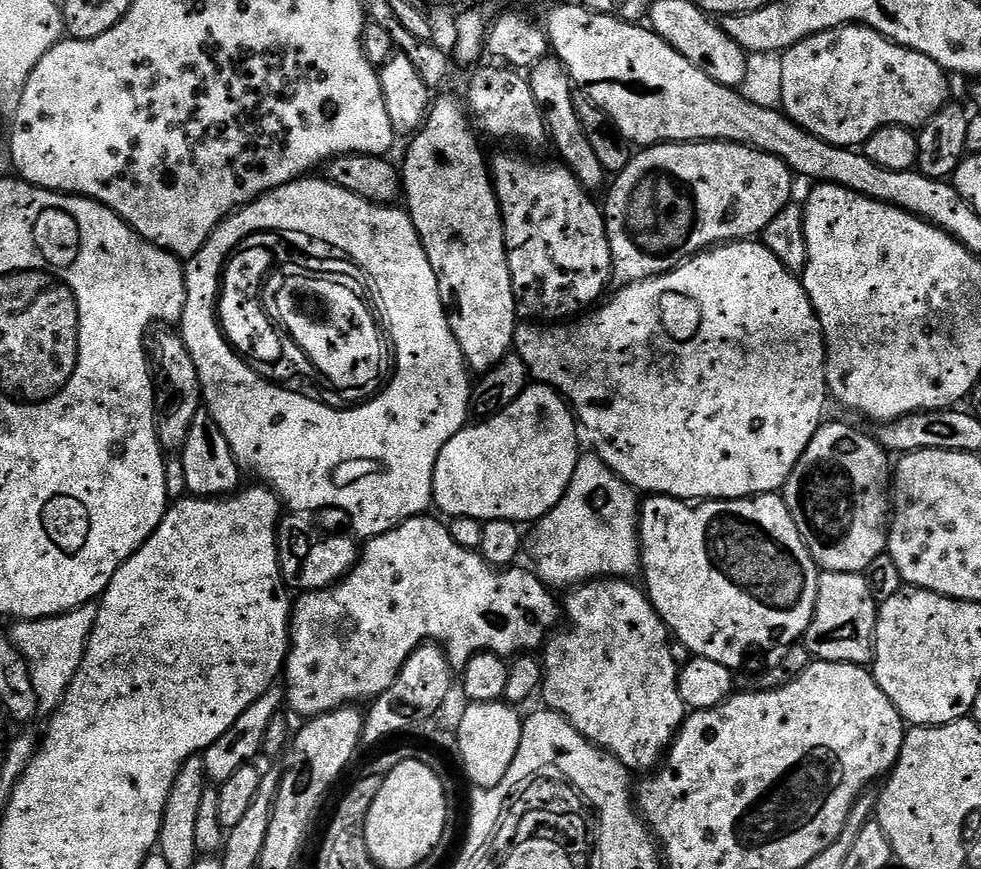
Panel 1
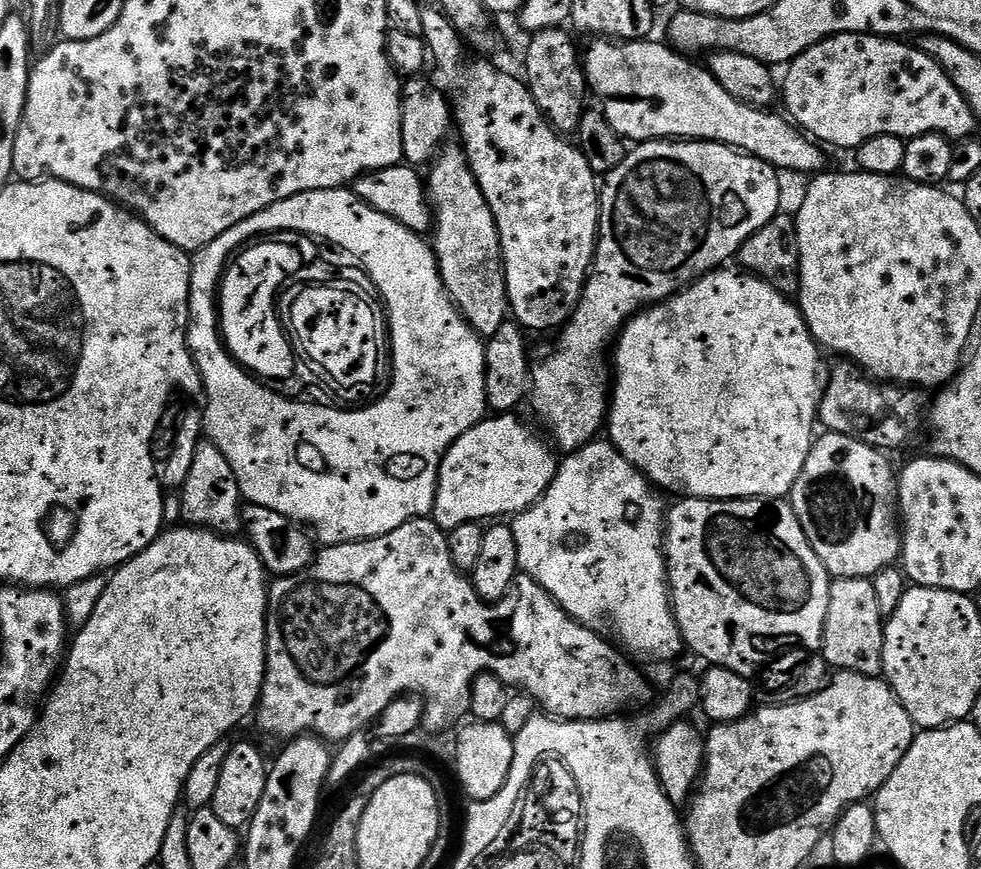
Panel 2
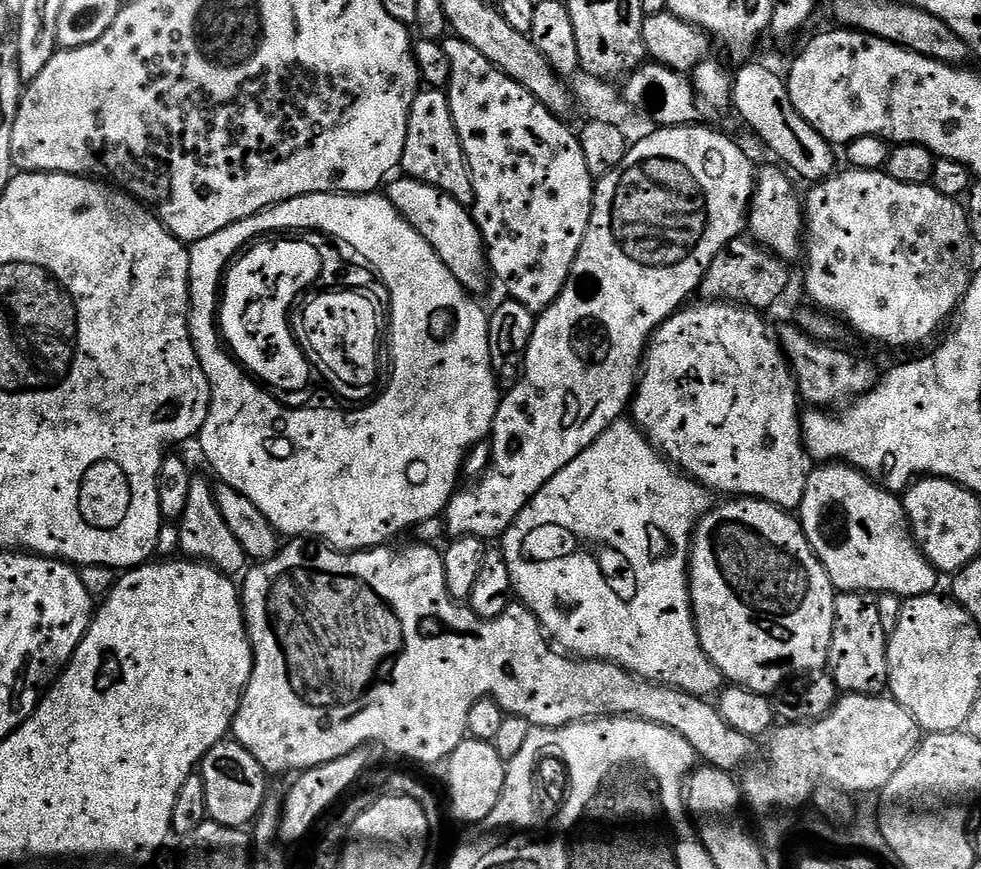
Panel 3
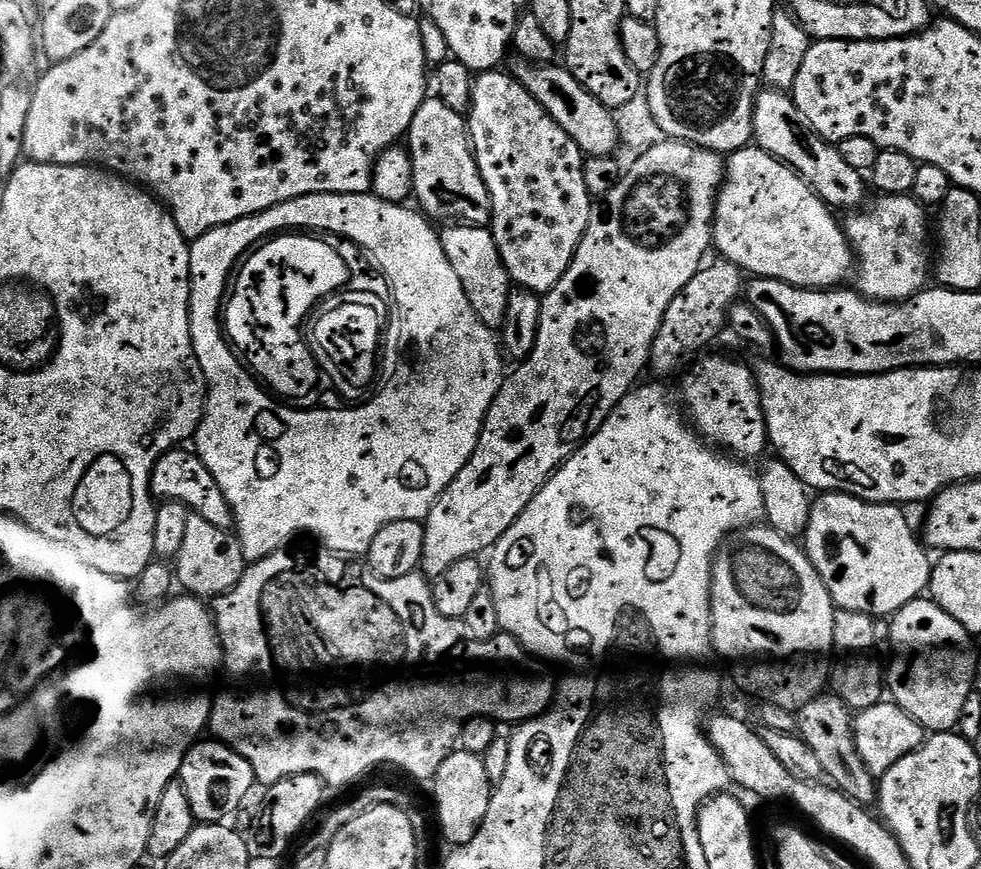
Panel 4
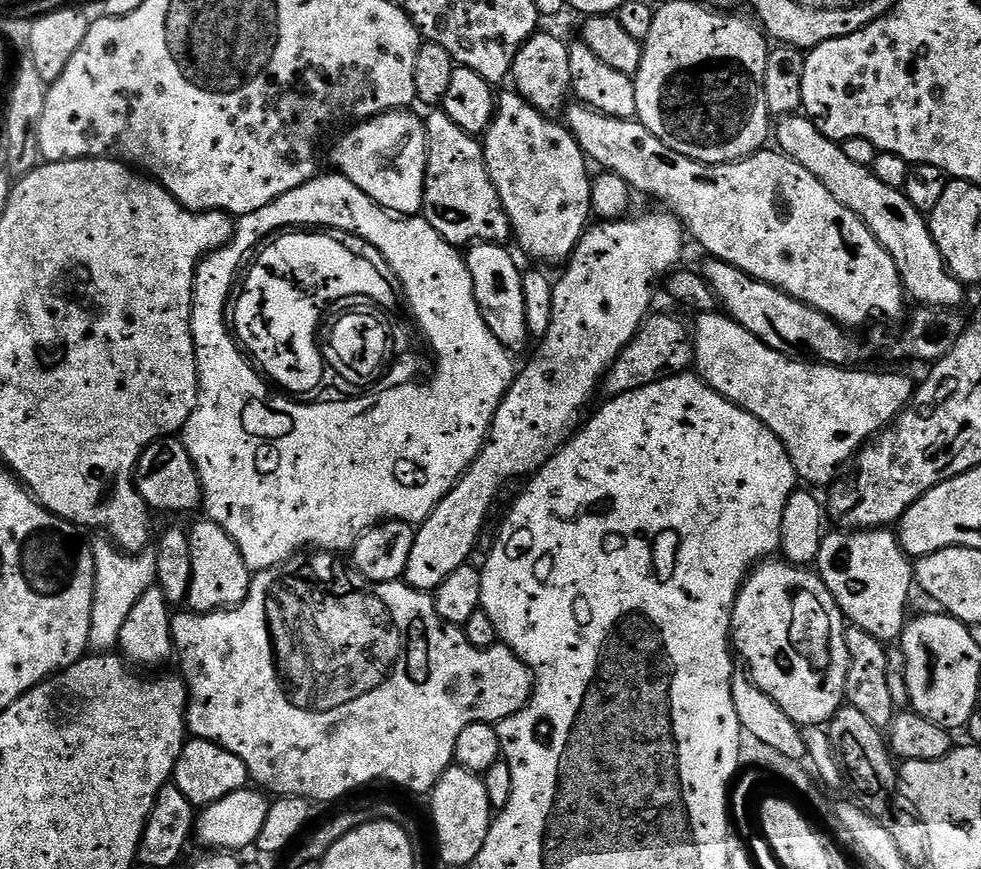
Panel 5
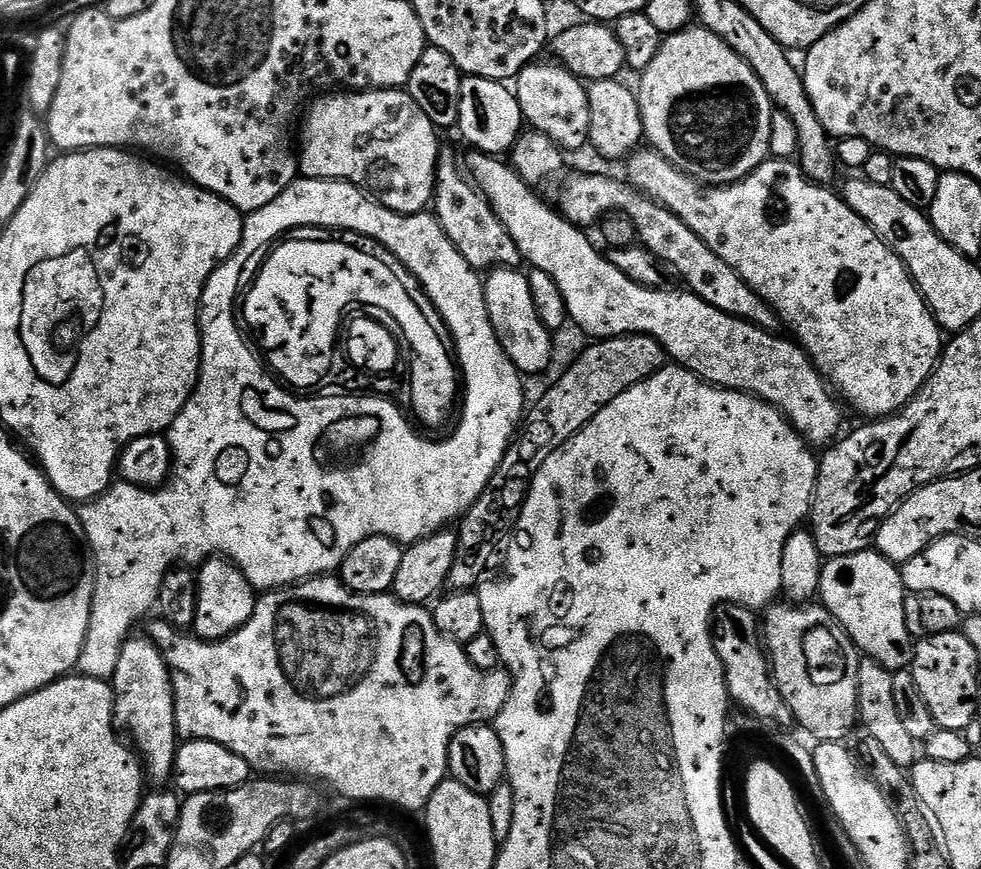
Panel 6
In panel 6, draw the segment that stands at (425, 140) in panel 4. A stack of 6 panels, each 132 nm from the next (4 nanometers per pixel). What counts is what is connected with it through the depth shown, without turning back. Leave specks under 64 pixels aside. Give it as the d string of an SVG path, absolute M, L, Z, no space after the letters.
M441 159L436 165L436 191L434 193L434 215L442 226L448 243L452 244L473 270L495 270L498 268L519 269L522 257L510 230L494 214L484 196L473 187L460 168L452 160Z

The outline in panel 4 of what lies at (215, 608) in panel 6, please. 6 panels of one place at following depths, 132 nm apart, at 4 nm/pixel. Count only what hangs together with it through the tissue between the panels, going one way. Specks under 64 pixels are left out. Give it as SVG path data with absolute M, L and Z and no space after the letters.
M189 515L186 535L174 559L174 576L185 593L197 598L223 596L243 578L245 567L244 548L235 531L214 526L201 516Z

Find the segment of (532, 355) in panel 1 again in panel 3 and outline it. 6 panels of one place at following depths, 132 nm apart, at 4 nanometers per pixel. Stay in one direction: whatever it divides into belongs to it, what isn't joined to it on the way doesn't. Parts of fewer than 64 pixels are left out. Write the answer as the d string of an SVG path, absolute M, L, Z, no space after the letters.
M700 302L704 304L693 303L691 306L685 306L680 309L679 312L675 312L672 317L666 322L662 322L662 326L656 328L655 334L651 340L648 341L648 350L644 357L644 363L642 365L642 375L639 377L636 385L636 391L633 395L632 402L630 405L630 416L634 421L637 428L641 432L645 433L649 440L652 441L652 445L655 446L656 451L664 457L665 460L671 462L673 465L678 466L679 471L683 472L684 475L692 477L692 479L703 484L705 488L711 490L713 493L719 494L719 492L732 492L728 494L739 493L744 498L755 498L757 500L765 500L771 504L777 504L779 508L787 508L789 510L799 509L802 498L806 494L806 482L808 481L808 473L810 471L810 460L804 451L804 445L802 443L802 433L800 431L800 421L802 419L802 400L798 395L798 389L796 386L796 380L792 377L792 370L788 360L784 356L784 352L780 348L780 342L775 331L772 332L768 329L768 324L763 320L761 313L755 308L745 308L743 304L734 304L731 302Z

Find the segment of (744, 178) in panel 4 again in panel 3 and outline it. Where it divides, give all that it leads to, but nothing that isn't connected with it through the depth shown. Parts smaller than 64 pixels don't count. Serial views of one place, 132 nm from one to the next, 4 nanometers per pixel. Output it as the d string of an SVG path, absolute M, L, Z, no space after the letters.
M761 167L759 169L756 189L752 192L752 202L746 217L746 228L751 239L756 243L764 245L781 260L793 262L792 260L798 259L799 256L801 259L802 256L802 237L806 232L804 209L801 197L800 200L796 197L796 192L788 181L789 173L779 167L776 168Z

